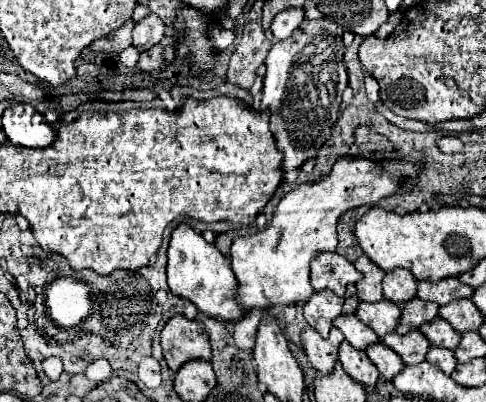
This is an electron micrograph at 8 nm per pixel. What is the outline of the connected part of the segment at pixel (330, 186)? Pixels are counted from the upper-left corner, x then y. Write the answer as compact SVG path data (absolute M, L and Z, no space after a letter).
M341 158L323 180L287 192L279 200L273 220L265 230L253 236L235 238L231 244L231 268L237 278L237 304L249 312L253 308L269 310L275 304L287 306L307 302L315 292L309 282L309 262L317 252L335 250L337 218L349 208L377 204L377 200L393 194L399 186L409 190L419 168L421 166L407 162L389 162L381 168L363 158Z

